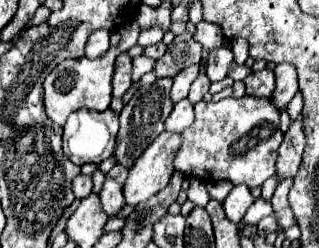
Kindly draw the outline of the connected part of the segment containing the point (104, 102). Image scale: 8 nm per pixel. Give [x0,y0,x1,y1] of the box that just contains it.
[43,21,140,126]

